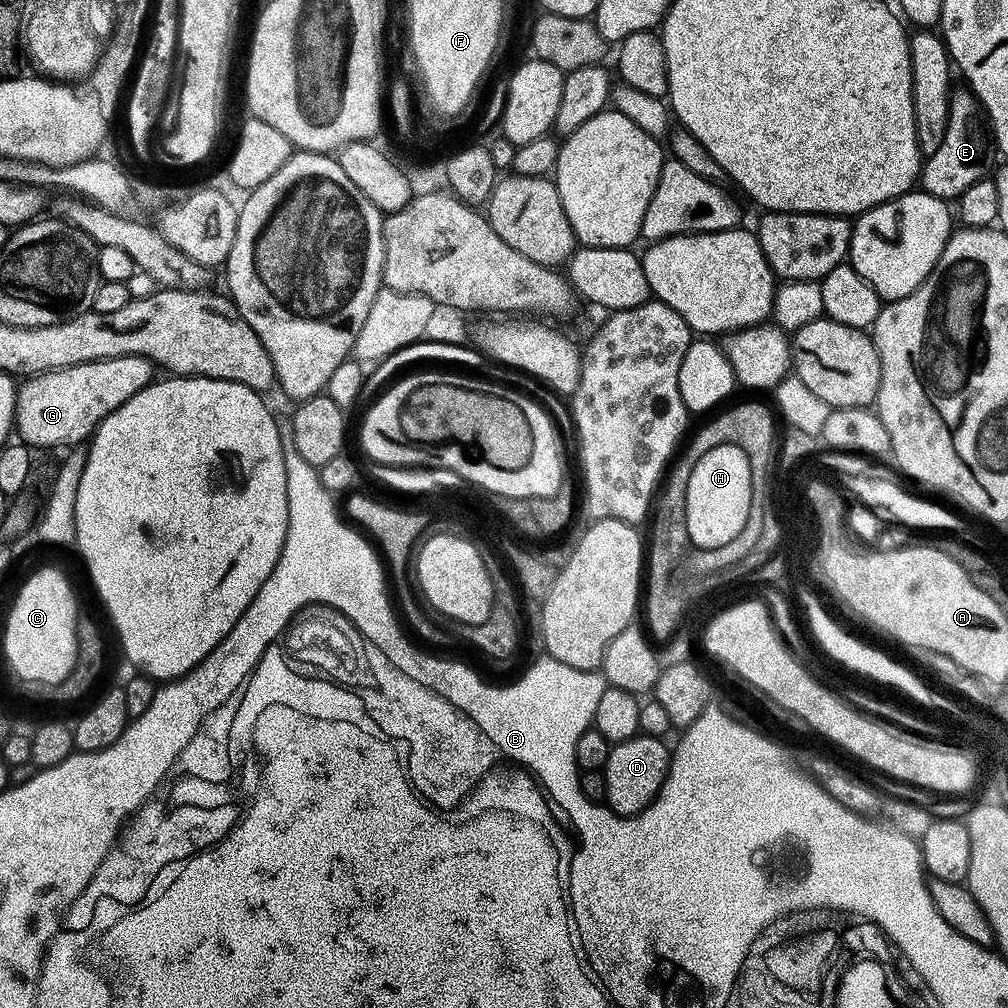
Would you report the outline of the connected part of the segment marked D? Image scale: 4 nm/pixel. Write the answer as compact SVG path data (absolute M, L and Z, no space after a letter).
M637 734L621 744L612 744L606 766L602 769L603 799L617 816L636 816L656 799L664 779L668 776L670 763L669 745L667 748L663 743L665 741L659 736Z

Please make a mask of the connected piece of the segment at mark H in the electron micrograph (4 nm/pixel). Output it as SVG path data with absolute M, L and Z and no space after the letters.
M738 445L718 446L710 454L702 454L686 490L685 524L689 541L697 549L725 546L746 526L750 500L750 462Z

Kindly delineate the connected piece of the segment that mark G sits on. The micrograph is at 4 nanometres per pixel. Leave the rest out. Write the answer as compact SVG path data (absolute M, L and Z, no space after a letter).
M119 356L29 376L16 390L15 435L36 450L83 445L112 411L153 383L155 372L157 365L150 358Z

